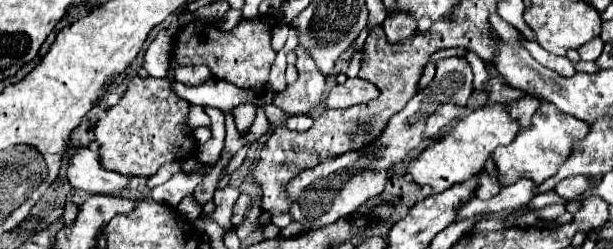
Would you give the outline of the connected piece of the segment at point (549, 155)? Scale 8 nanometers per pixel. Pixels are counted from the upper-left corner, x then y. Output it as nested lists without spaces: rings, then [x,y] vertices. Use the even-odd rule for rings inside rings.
[[[544,101],[540,109],[532,115],[532,125],[522,133],[518,133],[510,145],[498,147],[498,151],[494,151],[494,163],[500,173],[500,183],[512,185],[522,177],[528,177],[534,183],[542,183],[548,177],[556,175],[562,163],[572,155],[574,143],[586,137],[586,131],[590,131],[590,123],[574,119],[572,115],[566,115],[558,111],[552,103]]]

